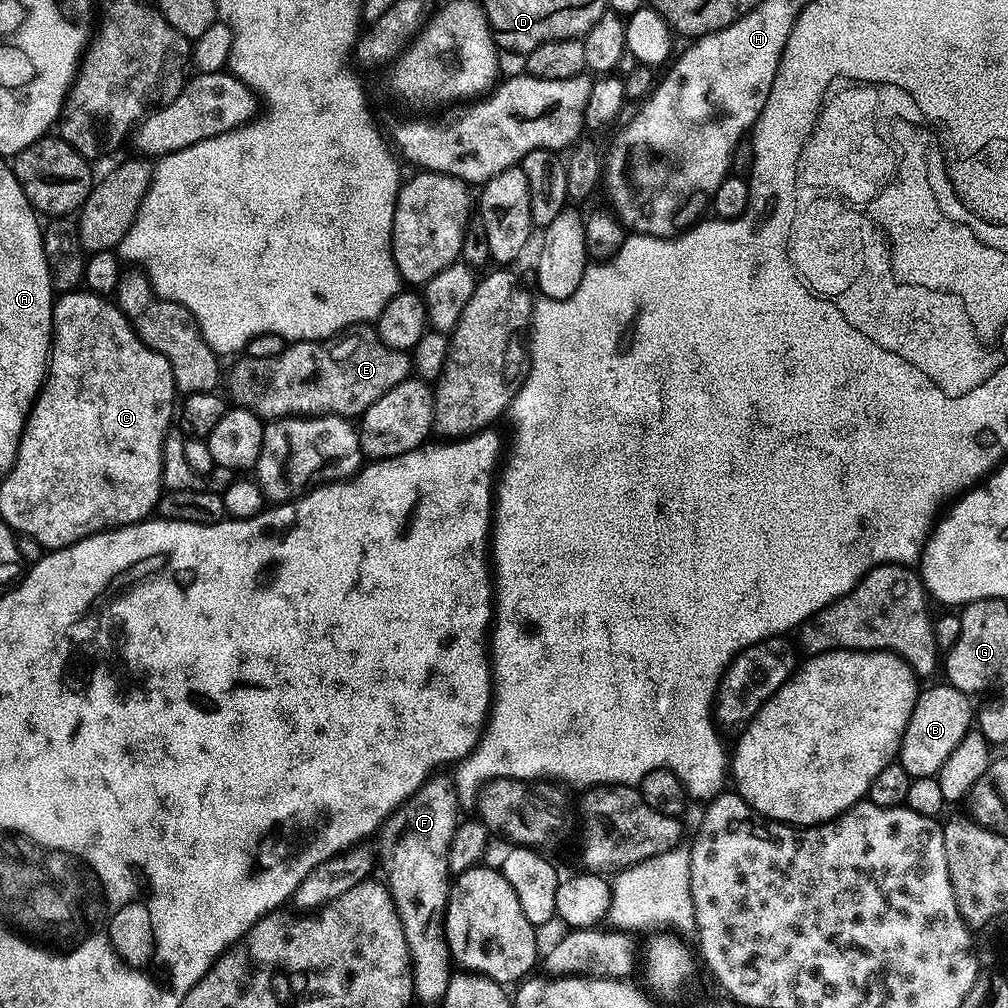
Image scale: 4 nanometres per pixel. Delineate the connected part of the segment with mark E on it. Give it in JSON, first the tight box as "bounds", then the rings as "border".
{"bounds":[226,326,414,421],"border":[[[353,326],[329,339],[326,340],[298,340],[289,343],[285,347],[282,354],[278,354],[274,358],[254,358],[248,356],[247,358],[240,358],[236,365],[232,368],[232,377],[227,377],[226,388],[232,391],[232,396],[237,405],[241,408],[250,408],[257,416],[263,418],[265,421],[278,420],[282,416],[342,416],[345,418],[359,418],[364,415],[364,412],[370,406],[374,406],[374,402],[378,402],[378,398],[382,398],[382,394],[386,394],[386,390],[394,390],[394,386],[398,386],[398,382],[409,379],[414,372],[414,363],[411,355],[408,352],[403,352],[397,348],[391,348],[382,342],[382,338],[376,333],[375,327],[372,326]]]}

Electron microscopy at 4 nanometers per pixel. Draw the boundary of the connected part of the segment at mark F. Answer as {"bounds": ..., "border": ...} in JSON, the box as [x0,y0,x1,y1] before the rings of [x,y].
{"bounds":[378,774,462,1004],"border":[[[444,774],[426,780],[423,787],[385,821],[378,833],[381,844],[378,856],[388,875],[386,887],[400,916],[408,952],[412,955],[412,990],[415,997],[426,1004],[443,1001],[446,986],[454,975],[444,937],[444,911],[448,908],[450,891],[448,847],[452,844],[462,809],[456,800],[453,781],[440,775]]]}

